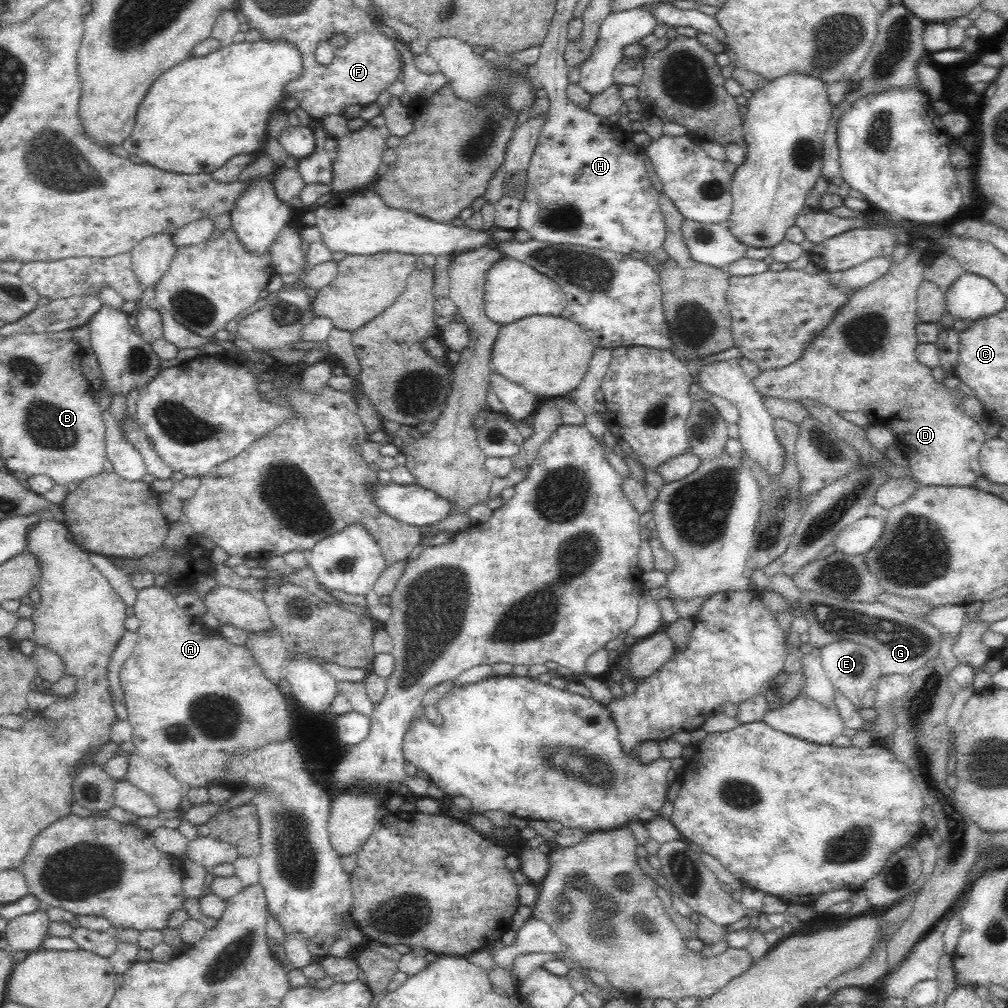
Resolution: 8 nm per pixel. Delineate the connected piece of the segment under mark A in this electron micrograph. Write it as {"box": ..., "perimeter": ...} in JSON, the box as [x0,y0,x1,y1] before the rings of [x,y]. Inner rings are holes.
{"box":[120,585,292,787],"perimeter":[[[155,585],[148,586],[136,592],[136,599],[133,605],[135,617],[140,621],[140,628],[136,630],[137,641],[133,651],[126,658],[120,669],[120,685],[126,700],[125,707],[128,714],[128,721],[132,726],[131,741],[135,745],[135,751],[148,761],[168,771],[174,778],[178,779],[185,787],[206,787],[210,784],[223,782],[224,768],[228,766],[228,756],[235,755],[240,748],[254,748],[268,744],[272,740],[284,740],[290,732],[292,713],[288,710],[286,697],[280,694],[277,686],[263,675],[261,668],[257,665],[252,651],[247,647],[238,646],[222,638],[219,633],[210,631],[201,623],[201,617],[187,615],[174,600],[172,594]]]}

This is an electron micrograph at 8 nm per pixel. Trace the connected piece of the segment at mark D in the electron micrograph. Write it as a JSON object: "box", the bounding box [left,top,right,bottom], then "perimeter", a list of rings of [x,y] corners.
{"box":[752,239,987,486],"perimeter":[[[914,239],[908,246],[907,255],[891,265],[890,270],[869,286],[857,290],[848,298],[832,320],[806,350],[796,358],[796,362],[780,370],[762,370],[752,379],[755,389],[761,397],[770,395],[792,399],[800,403],[812,399],[820,404],[838,410],[854,410],[866,416],[875,417],[872,424],[889,425],[898,431],[895,444],[906,454],[911,467],[911,474],[923,486],[972,486],[972,482],[983,474],[979,463],[982,444],[987,439],[978,421],[970,418],[961,404],[960,391],[946,388],[942,382],[935,381],[932,368],[920,364],[915,357],[918,342],[915,326],[917,320],[917,291],[925,280],[924,269],[927,267],[926,252],[930,250],[929,239]]]}

